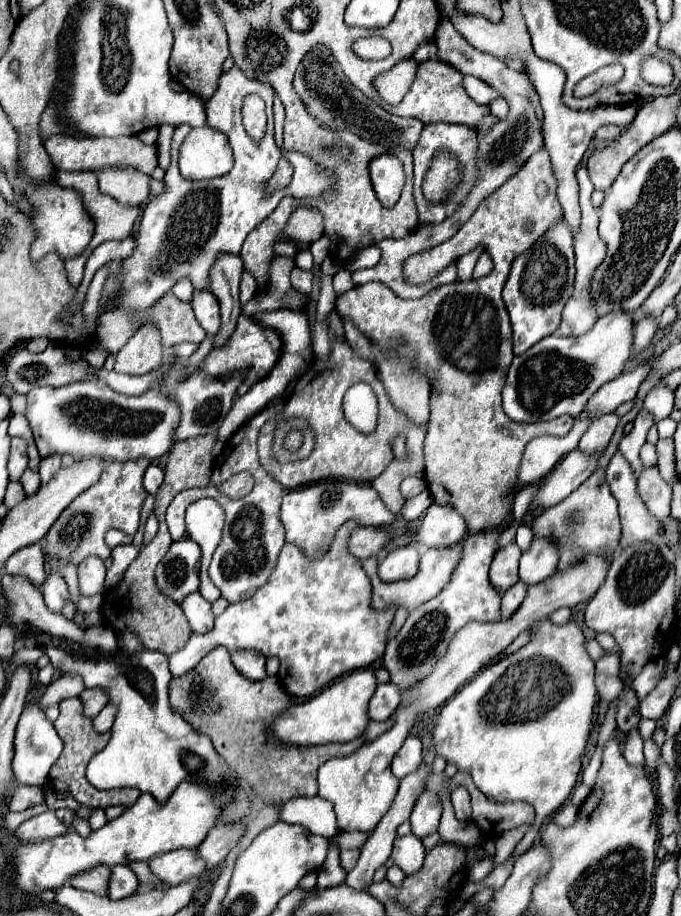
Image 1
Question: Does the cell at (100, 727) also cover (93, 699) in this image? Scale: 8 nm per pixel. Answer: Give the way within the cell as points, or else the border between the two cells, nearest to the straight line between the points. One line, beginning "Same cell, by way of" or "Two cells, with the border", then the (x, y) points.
Two cells, with the border (92, 720), (97, 715), (99, 715), (99, 713), (108, 704)

